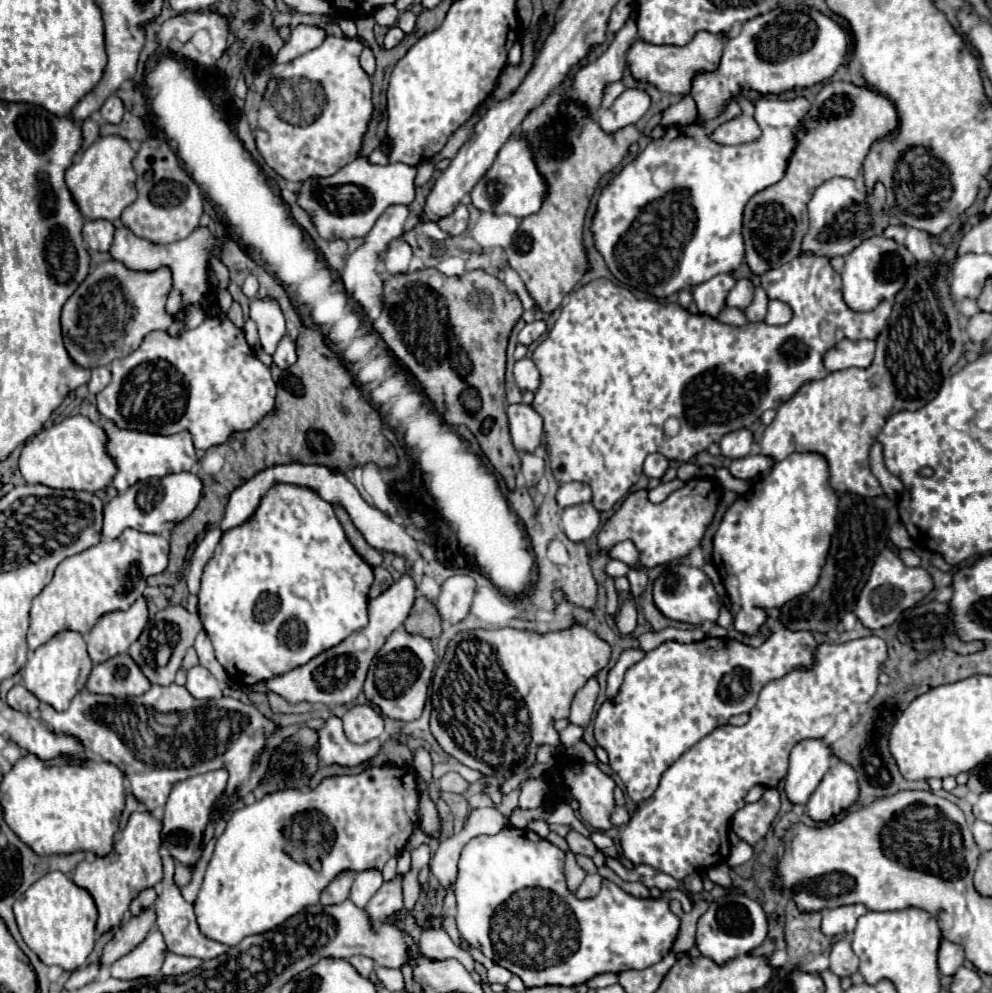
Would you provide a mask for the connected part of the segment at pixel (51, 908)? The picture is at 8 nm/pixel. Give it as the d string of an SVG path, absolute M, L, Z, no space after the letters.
M51 871L31 885L27 893L15 901L13 913L23 941L45 965L57 965L65 971L75 971L93 951L97 921L95 903L85 889L77 887L59 871Z

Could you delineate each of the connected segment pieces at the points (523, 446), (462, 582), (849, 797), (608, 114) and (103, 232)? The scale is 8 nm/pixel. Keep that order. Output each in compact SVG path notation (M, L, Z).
M509 405L509 431L513 445L517 451L535 453L543 441L543 419L529 405Z
M467 575L449 577L441 585L441 595L435 603L441 619L449 625L457 625L469 613L471 601L475 595L475 581Z
M837 761L807 801L807 815L813 821L829 821L849 809L859 797L857 775L851 765Z
M627 89L611 109L605 109L599 117L599 125L605 133L615 133L627 125L637 123L649 109L649 95L639 89Z
M87 221L83 227L83 239L93 251L109 251L113 237L115 227L109 221Z

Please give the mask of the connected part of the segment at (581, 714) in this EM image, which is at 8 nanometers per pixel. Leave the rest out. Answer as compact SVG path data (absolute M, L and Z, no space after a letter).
M593 677L575 695L575 699L571 703L571 717L569 717L569 721L573 725L579 725L579 727L587 727L589 725L591 713L593 713L593 705L595 705L595 699L597 699L597 693L599 693L599 685L597 685L597 679Z

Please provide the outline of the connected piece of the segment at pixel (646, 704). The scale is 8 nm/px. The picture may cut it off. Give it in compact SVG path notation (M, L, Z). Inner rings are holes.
M769 619L767 625L771 629L771 637L757 649L727 637L705 637L703 641L689 645L667 641L657 649L645 653L645 659L629 667L619 693L613 699L603 701L595 717L595 739L597 745L607 751L609 767L621 777L627 795L635 803L641 803L655 793L661 775L689 747L701 741L705 735L709 735L715 727L727 725L733 715L749 713L755 707L765 683L781 679L793 669L811 669L815 665L817 643L811 633L783 629L783 625L779 625L779 621L775 619Z

